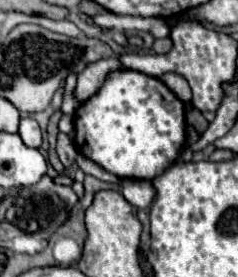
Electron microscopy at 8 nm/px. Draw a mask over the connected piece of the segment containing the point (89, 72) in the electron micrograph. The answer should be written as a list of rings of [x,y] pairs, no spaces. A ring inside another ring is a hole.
[[[100,59],[96,63],[90,63],[78,75],[78,83],[76,83],[76,89],[74,89],[74,99],[78,103],[84,103],[90,95],[94,95],[100,89],[106,75],[114,69],[120,69],[120,67],[122,67],[122,63],[118,59]]]

